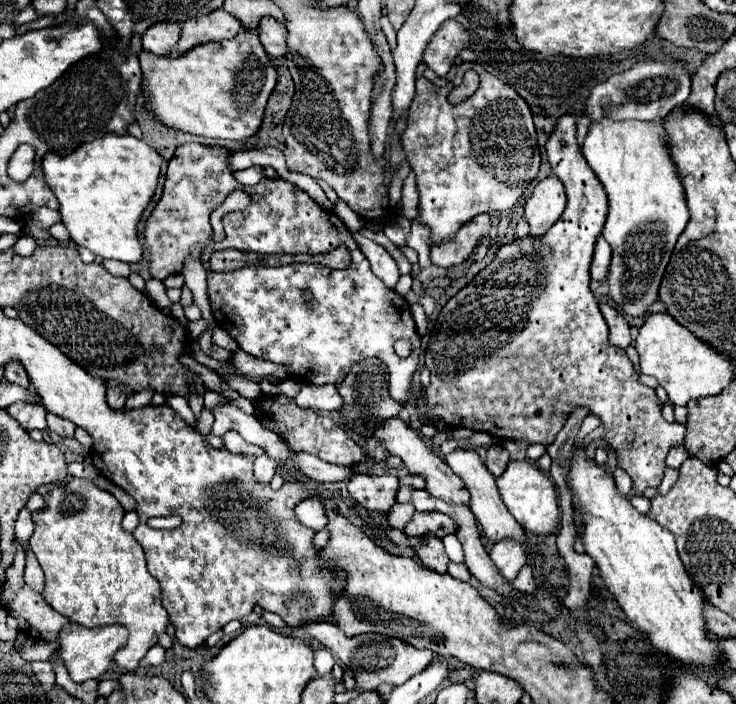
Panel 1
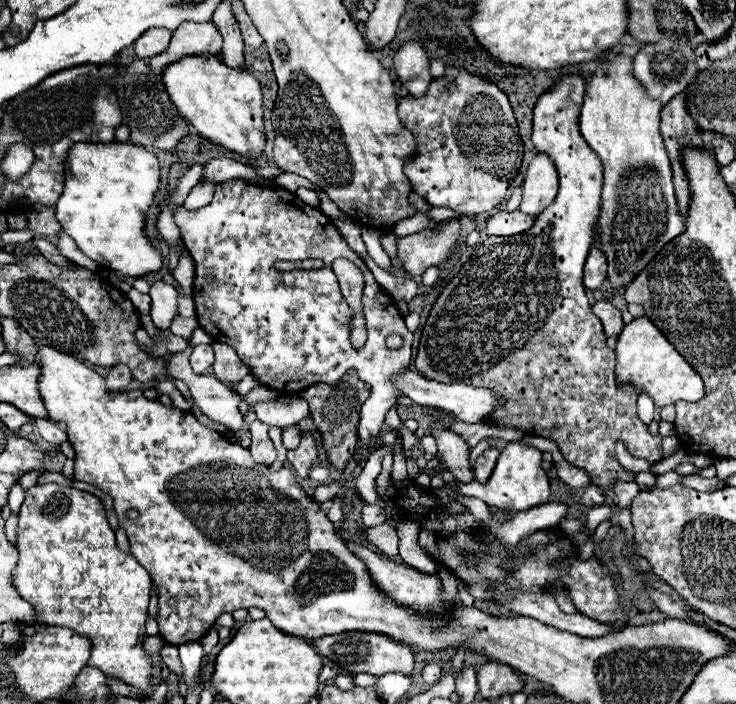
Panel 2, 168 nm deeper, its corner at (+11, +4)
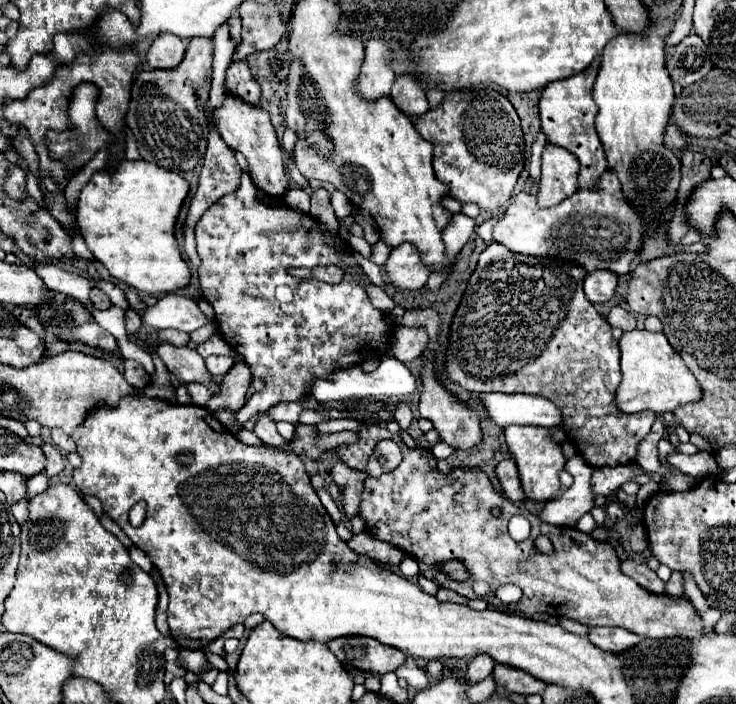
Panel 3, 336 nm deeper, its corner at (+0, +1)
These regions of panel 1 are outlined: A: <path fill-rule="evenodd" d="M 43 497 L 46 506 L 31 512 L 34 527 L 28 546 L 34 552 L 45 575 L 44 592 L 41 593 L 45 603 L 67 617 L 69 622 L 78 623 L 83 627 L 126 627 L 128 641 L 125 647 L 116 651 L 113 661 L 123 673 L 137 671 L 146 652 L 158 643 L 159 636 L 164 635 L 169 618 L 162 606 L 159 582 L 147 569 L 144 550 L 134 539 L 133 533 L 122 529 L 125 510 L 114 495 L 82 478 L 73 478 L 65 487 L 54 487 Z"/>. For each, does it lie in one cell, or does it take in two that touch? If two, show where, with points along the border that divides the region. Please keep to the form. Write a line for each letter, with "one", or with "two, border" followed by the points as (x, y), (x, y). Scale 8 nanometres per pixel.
A: one

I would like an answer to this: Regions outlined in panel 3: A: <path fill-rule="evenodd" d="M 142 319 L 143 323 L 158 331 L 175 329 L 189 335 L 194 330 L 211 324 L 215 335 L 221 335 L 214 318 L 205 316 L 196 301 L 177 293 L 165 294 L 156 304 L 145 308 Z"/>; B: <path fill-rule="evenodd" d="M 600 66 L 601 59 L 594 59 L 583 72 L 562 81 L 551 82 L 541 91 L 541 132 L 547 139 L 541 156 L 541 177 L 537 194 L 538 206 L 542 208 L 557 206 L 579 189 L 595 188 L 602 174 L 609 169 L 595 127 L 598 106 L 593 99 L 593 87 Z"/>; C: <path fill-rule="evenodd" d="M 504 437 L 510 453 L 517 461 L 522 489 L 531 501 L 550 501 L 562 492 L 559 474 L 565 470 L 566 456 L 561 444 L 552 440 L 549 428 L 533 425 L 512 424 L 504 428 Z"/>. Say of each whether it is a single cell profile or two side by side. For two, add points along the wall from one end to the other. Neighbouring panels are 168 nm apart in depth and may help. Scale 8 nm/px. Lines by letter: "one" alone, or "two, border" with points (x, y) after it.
A: one
B: two, border (547, 142), (565, 147), (578, 160), (577, 183), (579, 188)
C: one

